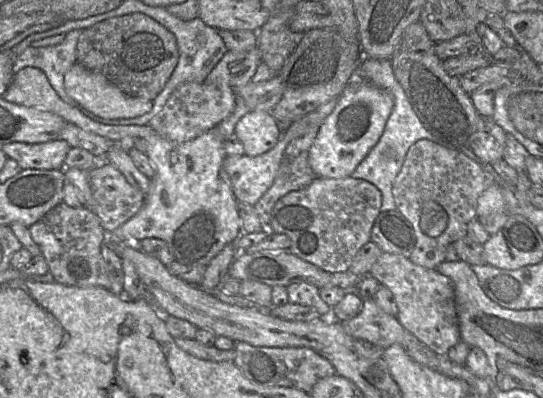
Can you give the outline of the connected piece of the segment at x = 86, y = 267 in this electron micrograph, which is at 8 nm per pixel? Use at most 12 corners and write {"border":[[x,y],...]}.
{"border":[[59,203],[29,227],[58,283],[110,290],[108,233]]}

